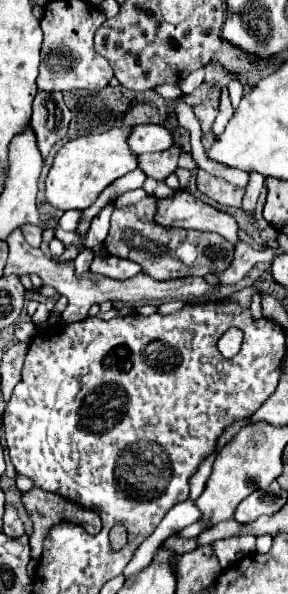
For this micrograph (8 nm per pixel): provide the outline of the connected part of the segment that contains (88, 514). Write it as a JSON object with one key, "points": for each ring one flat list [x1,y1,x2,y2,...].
{"points":[[32,488,24,492,26,510,32,514,34,534,32,534,32,560,38,560,42,554,44,536,62,522,72,522,84,526,90,534,98,534,102,528,102,520,98,512,88,508,80,508,80,504,72,504,72,500,64,500,52,492,44,492,40,488]]}

